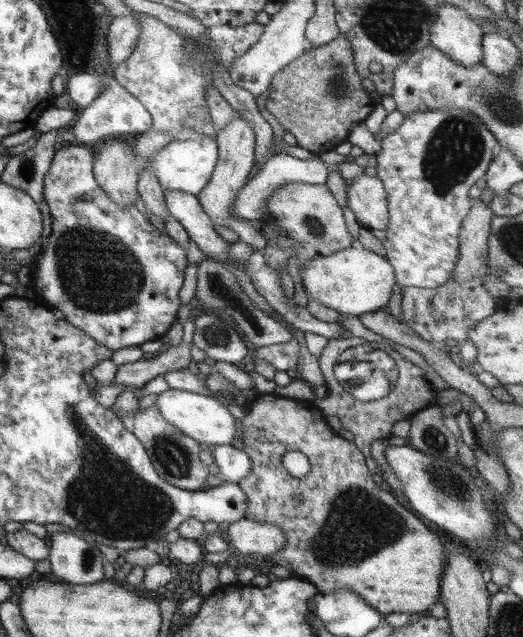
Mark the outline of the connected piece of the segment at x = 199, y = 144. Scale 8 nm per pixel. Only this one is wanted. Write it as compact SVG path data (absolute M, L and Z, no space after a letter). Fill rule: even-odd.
M199 135L195 140L171 141L149 158L135 153L134 160L137 174L141 175L143 169L153 171L164 191L179 190L197 196L205 188L217 166L218 144L207 135Z

